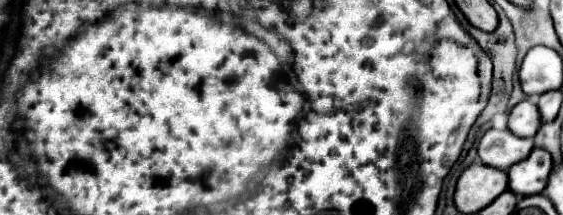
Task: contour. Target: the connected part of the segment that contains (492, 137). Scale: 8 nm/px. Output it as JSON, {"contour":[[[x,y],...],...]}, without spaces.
{"contour":[[[487,130],[479,142],[479,148],[477,148],[477,154],[479,154],[479,160],[485,164],[485,166],[493,166],[493,168],[499,168],[499,170],[509,170],[513,164],[525,160],[533,150],[533,138],[519,138],[515,134],[511,134],[509,130]]]}

